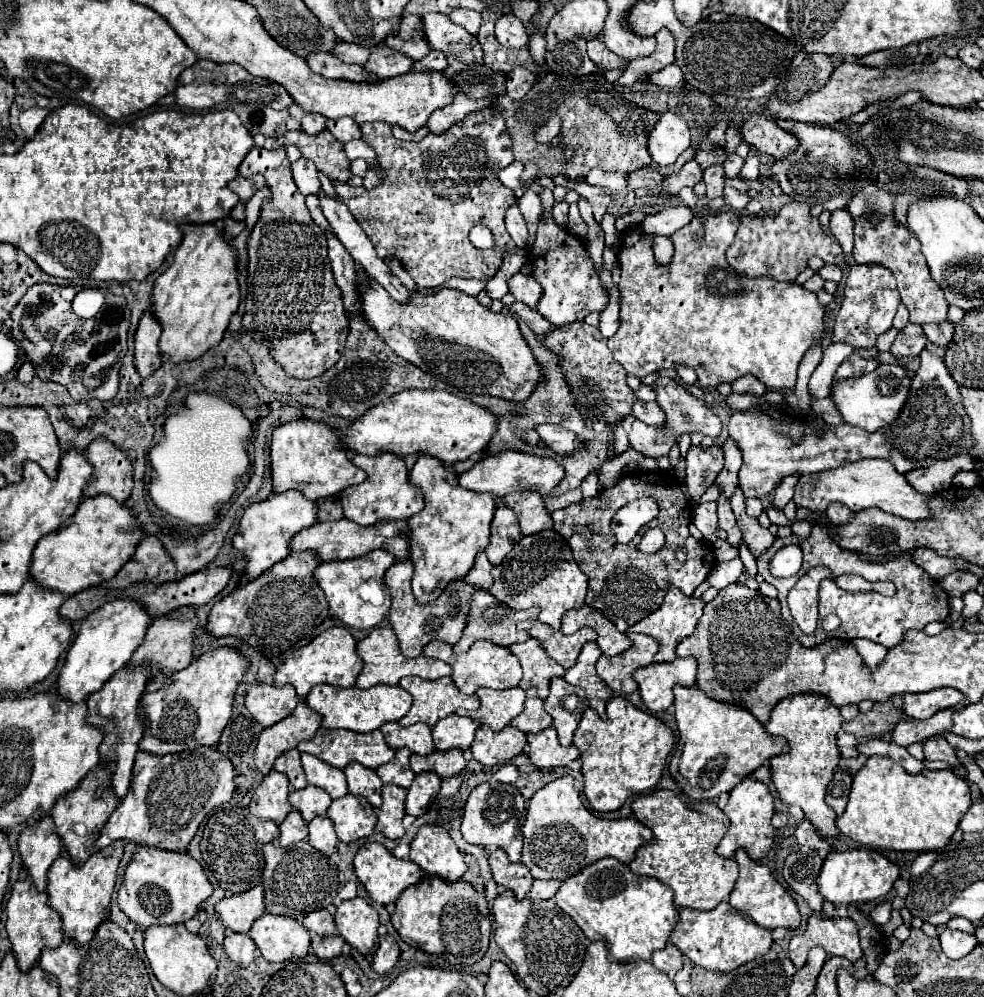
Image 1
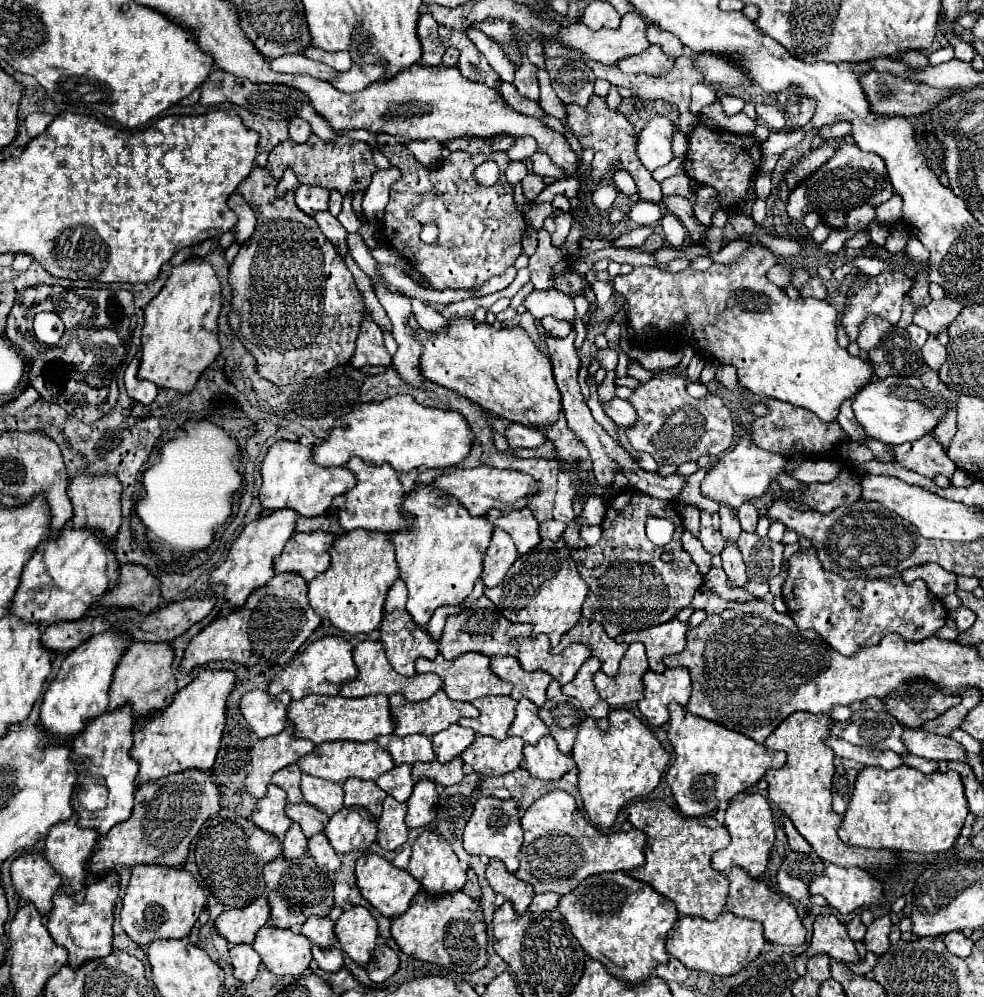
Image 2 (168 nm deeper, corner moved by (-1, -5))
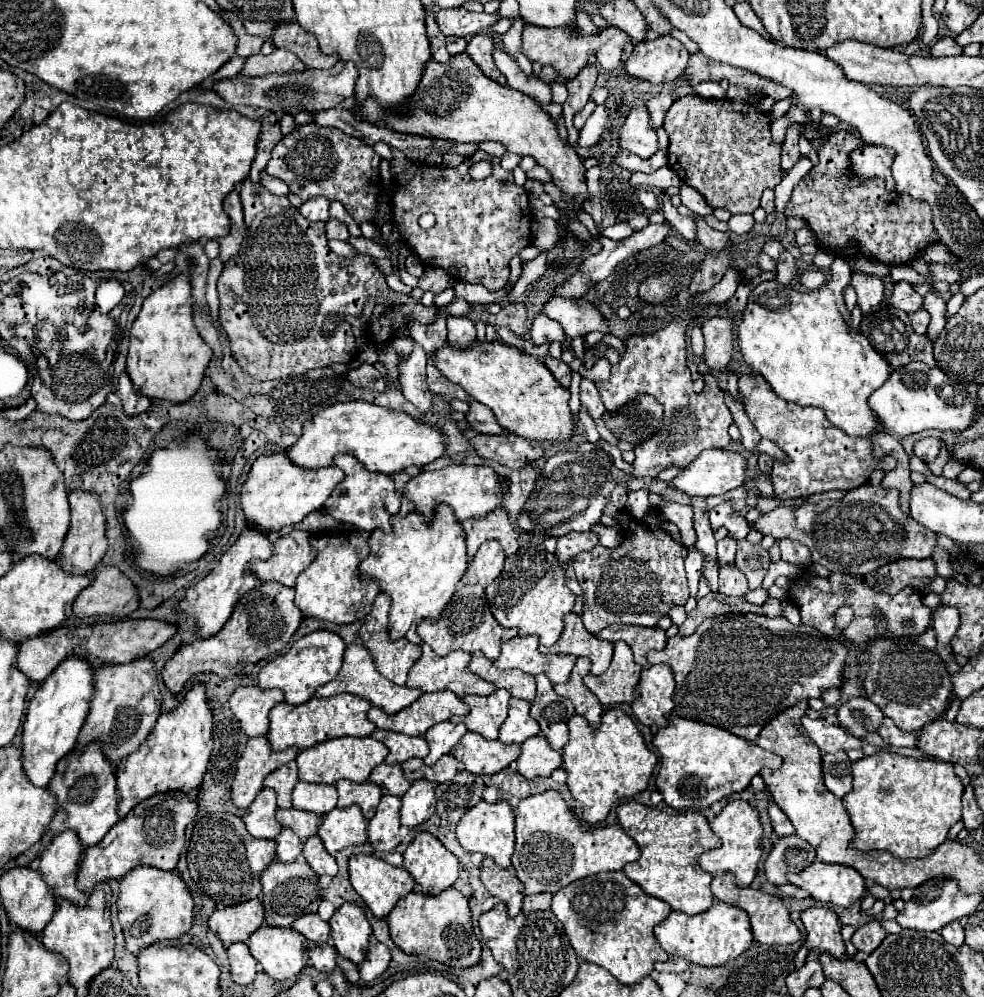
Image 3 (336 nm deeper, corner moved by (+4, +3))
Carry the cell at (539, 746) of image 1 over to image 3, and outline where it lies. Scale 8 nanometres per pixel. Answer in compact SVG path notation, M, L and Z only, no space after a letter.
M542 734L528 738L522 744L522 754L516 760L518 774L522 774L526 780L534 778L546 778L552 770L562 766L560 752L552 750Z

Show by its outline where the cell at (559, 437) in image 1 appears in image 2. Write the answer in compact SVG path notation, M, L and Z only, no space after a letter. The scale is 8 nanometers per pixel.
M511 424L505 432L507 442L517 448L539 448L547 442L547 436L539 430L531 430L531 426L519 426Z

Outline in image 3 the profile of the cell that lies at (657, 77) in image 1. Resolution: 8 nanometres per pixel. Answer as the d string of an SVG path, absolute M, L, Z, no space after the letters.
M702 82L698 86L694 86L696 94L704 96L704 98L726 98L726 92L722 90L722 86L718 82Z

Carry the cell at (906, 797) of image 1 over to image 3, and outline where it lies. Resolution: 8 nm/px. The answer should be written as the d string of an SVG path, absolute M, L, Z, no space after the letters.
M878 752L874 756L864 756L860 758L858 762L854 762L852 766L852 774L854 774L854 782L852 782L852 792L848 792L844 796L844 806L850 814L850 822L854 826L854 832L856 832L856 838L852 842L852 846L856 846L858 850L862 852L870 852L870 850L886 850L890 852L892 856L896 858L920 858L920 856L928 856L936 850L936 846L940 846L946 836L948 836L948 830L952 824L956 824L960 820L960 812L962 812L962 804L960 804L960 788L964 790L964 786L960 786L960 778L954 774L954 766L952 764L946 764L946 762L938 762L938 760L932 760L932 758L908 758L908 756L898 756L898 754L888 754L888 752Z

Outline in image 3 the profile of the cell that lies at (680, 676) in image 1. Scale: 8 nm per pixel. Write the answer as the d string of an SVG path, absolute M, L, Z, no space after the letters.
M656 664L640 674L640 682L636 686L638 700L632 702L632 712L644 726L660 726L668 724L666 716L672 712L672 692L674 692L674 674L668 666Z

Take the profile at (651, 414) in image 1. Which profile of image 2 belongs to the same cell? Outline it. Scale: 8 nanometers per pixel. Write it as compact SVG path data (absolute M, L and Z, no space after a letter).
M613 398L611 402L603 404L603 410L607 412L607 416L617 424L617 426L625 426L625 428L631 428L635 424L635 408L627 402L627 400L621 400L621 398Z

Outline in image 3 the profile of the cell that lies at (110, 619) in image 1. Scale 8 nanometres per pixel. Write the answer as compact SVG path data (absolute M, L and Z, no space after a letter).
M66 658L34 692L22 726L22 768L34 786L46 788L56 762L74 750L92 696L92 666L80 658Z

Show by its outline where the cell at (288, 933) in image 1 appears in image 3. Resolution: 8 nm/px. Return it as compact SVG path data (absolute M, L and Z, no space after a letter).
M262 926L246 944L262 970L274 980L298 976L308 966L308 940L292 928Z

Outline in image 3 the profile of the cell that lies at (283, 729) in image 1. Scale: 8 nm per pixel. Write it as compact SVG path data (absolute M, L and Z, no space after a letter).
M266 736L250 738L238 762L236 776L230 790L232 802L236 804L236 808L246 810L254 802L256 794L262 790L264 778L270 772L278 770L282 764L294 760L296 756L298 754L294 748L288 748L284 752L272 752Z

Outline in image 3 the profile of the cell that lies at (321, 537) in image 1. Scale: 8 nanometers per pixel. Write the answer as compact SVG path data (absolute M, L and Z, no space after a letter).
M292 530L286 538L286 546L282 552L282 538L278 538L272 556L266 562L252 560L248 572L256 574L260 582L278 582L292 588L298 574L312 564L316 552L310 548L310 534L302 530Z

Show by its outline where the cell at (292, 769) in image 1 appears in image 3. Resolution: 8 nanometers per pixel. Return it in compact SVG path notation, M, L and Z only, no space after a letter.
M288 762L266 776L264 788L272 788L278 794L280 808L292 808L292 790L298 784L296 762Z

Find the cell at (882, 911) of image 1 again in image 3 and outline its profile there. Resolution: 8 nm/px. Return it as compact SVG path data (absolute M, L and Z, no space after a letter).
M870 920L866 926L856 930L856 934L852 936L852 944L856 946L858 952L872 954L884 938L886 938L886 932L884 932L882 924L878 920Z

